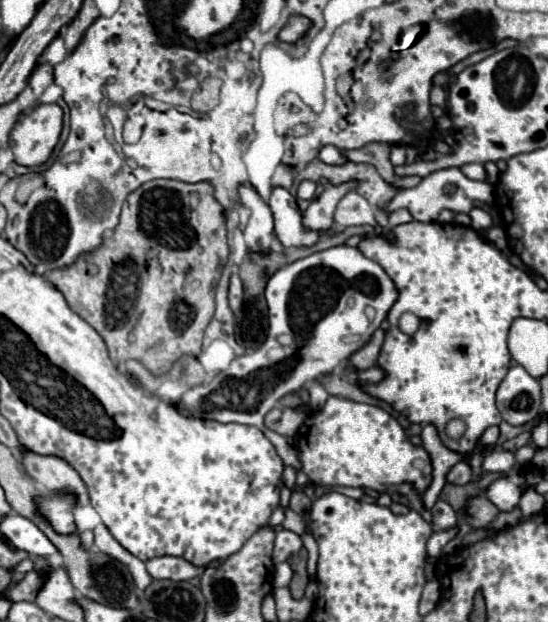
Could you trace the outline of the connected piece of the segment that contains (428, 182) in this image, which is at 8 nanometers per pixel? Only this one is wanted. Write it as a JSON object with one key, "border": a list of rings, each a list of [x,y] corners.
{"border":[[[441,169],[441,171],[435,171],[427,177],[423,177],[423,181],[413,187],[413,189],[405,189],[405,191],[399,191],[385,207],[383,211],[385,213],[391,213],[391,211],[397,211],[397,207],[405,207],[411,211],[413,219],[419,221],[419,223],[433,223],[437,221],[439,213],[443,209],[451,209],[455,213],[469,213],[473,209],[473,201],[485,201],[489,205],[493,205],[493,187],[485,181],[473,181],[469,177],[465,177],[461,173],[461,169]]]}

